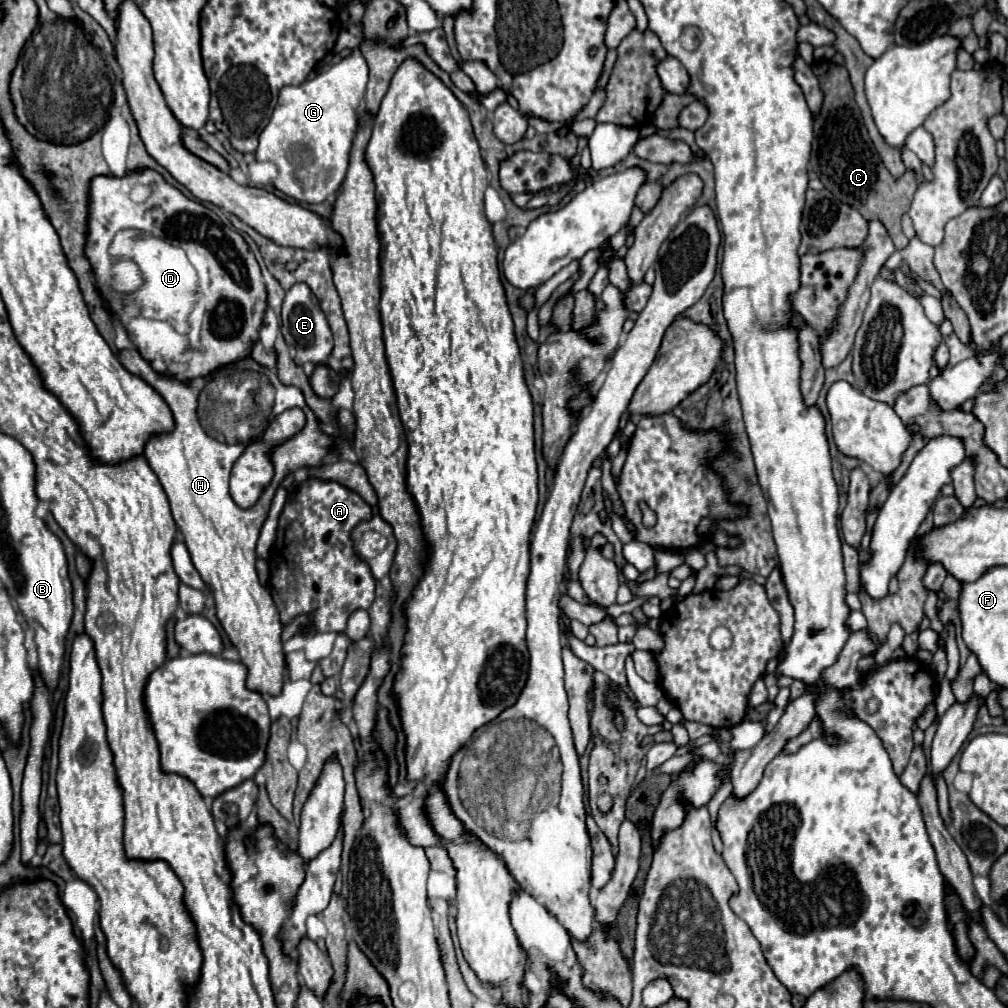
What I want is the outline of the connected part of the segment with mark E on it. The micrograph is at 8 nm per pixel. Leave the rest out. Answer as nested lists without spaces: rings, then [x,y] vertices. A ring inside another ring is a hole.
[[[293,284],[291,290],[285,296],[283,302],[283,312],[281,312],[281,332],[291,346],[293,358],[297,364],[313,362],[313,364],[327,364],[331,350],[333,350],[333,336],[329,330],[329,324],[325,320],[325,314],[321,312],[317,296],[313,296],[311,288],[307,284]]]

